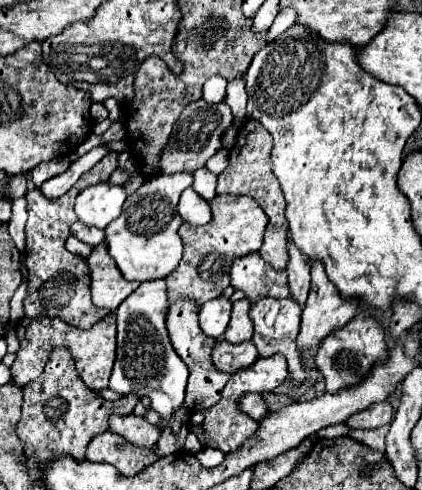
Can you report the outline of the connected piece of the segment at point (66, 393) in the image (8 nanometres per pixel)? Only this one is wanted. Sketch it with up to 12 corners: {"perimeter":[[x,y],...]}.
{"perimeter":[[66,349],[24,385],[16,433],[26,457],[82,461],[134,393],[102,399]]}

